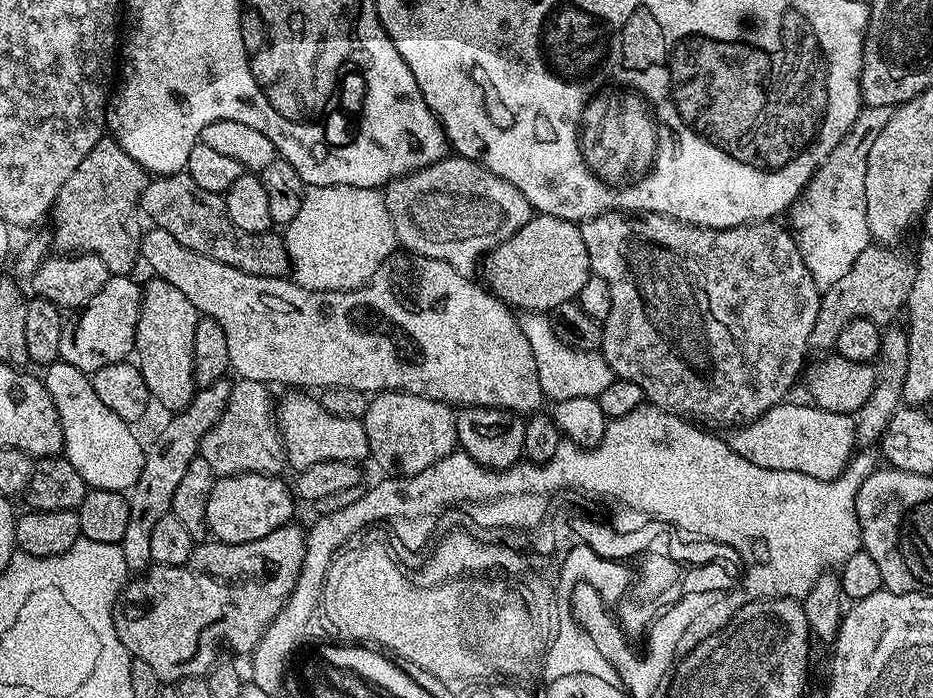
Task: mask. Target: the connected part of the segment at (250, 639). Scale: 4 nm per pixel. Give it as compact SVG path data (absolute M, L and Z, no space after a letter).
M295 523L287 524L254 542L200 542L193 547L192 557L182 566L158 564L129 579L116 601L116 629L118 638L122 638L122 646L126 646L135 659L149 664L161 682L179 682L191 676L207 677L221 655L220 644L229 644L236 652L255 652L270 622L274 622L282 606L286 606L302 570L306 532L303 527L296 527Z

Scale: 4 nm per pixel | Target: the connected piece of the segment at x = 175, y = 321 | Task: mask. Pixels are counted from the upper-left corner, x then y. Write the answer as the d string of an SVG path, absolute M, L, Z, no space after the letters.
M159 278L149 279L149 284L146 283L142 288L142 295L140 298L140 317L138 318L138 330L136 331L136 347L134 349L135 355L138 357L140 355L140 360L138 359L138 367L142 378L146 382L148 387L148 395L153 401L156 400L164 408L169 408L167 411L169 413L175 414L181 412L182 409L187 406L192 401L192 396L196 393L198 387L196 378L194 375L194 342L196 341L196 321L198 319L198 313L195 306L190 302L190 298L186 298L186 294L182 294L182 290L178 290L178 286L170 286L170 282Z

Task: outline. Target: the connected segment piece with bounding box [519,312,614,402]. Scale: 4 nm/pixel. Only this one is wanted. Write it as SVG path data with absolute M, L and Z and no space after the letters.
M525 312L519 317L522 334L534 350L534 362L538 382L549 401L573 400L574 398L599 398L602 390L613 382L612 368L605 362L599 351L587 352L577 348L568 348L554 332L551 319L542 312Z

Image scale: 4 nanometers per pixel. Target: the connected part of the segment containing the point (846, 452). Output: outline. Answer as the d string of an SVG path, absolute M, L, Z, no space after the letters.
M781 402L768 411L768 415L753 420L747 425L748 448L746 455L754 466L766 466L766 470L798 470L802 474L810 474L810 478L819 480L838 480L844 475L853 459L852 447L858 444L856 438L855 419L847 412L827 412L811 403L788 404Z

